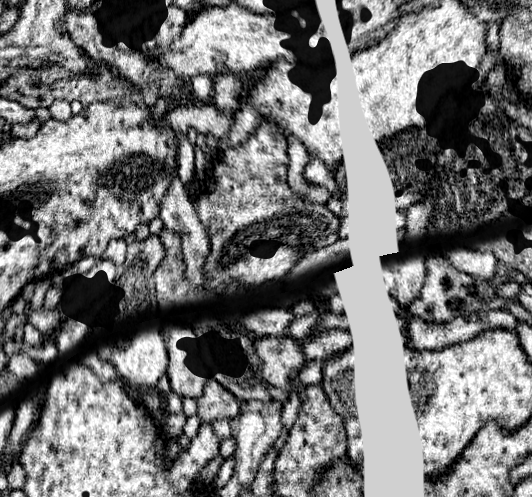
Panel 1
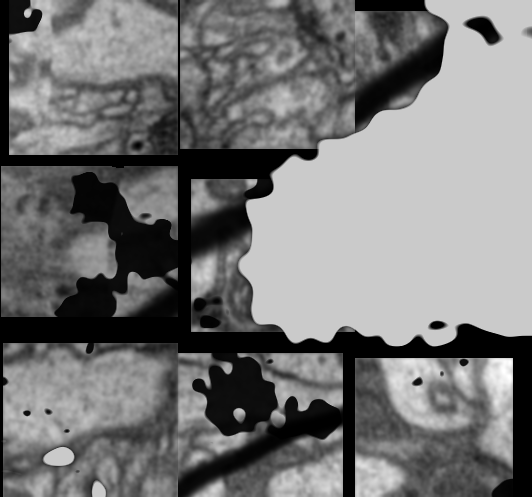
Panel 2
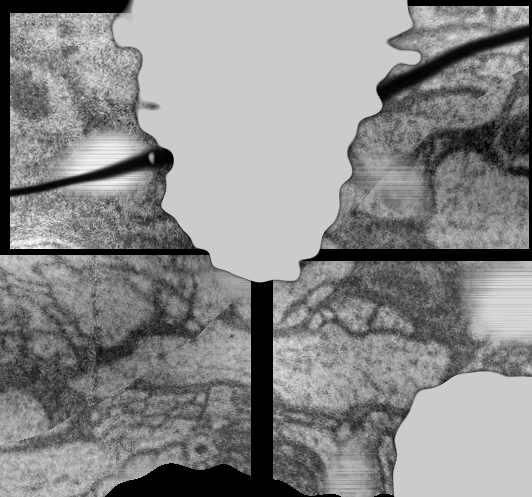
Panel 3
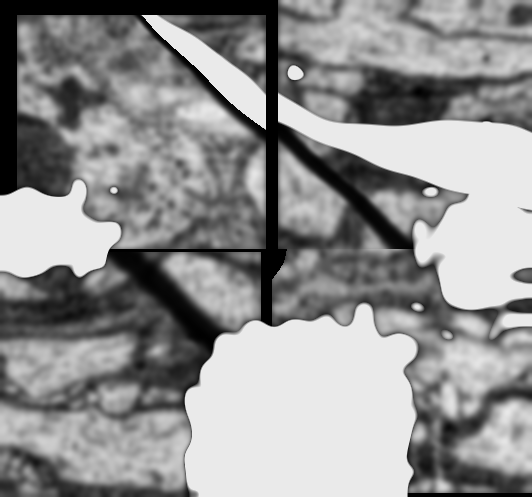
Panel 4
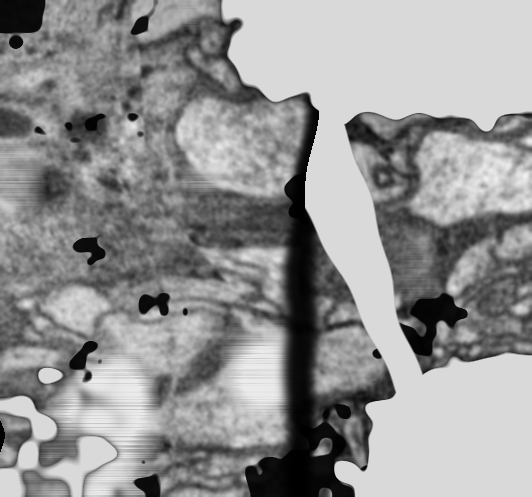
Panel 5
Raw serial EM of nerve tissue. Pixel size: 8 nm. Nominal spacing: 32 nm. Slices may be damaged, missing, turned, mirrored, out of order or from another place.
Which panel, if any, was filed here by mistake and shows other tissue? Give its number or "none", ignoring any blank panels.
1

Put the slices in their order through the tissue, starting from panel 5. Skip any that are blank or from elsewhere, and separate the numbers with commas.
5, 2, 3, 4

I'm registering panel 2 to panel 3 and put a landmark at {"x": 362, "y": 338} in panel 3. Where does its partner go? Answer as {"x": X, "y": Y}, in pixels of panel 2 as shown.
{"x": 90, "y": 362}

